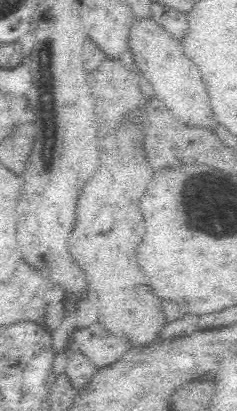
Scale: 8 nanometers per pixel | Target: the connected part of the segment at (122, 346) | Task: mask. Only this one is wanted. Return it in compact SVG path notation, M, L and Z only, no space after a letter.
M92 323L88 327L78 327L70 339L76 341L78 349L86 355L102 355L102 357L88 357L94 365L106 367L114 361L120 361L126 351L132 349L130 337L120 335L116 337L101 323Z

